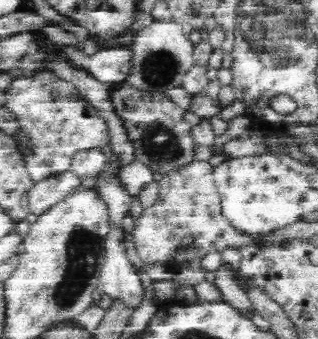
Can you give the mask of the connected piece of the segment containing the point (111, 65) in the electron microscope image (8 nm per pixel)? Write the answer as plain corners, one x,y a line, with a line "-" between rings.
64,46
64,50
74,64
85,68
101,83
125,82
132,76
134,51
131,46
100,47
87,57
72,46

